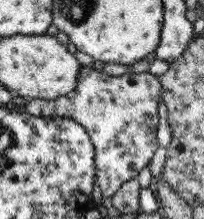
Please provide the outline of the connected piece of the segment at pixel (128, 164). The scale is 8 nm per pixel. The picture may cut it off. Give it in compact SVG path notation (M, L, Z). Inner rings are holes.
M82 66L71 92L53 100L28 99L24 112L32 116L70 117L84 128L94 149L94 174L101 196L112 196L124 182L136 178L157 149L157 108L161 85L149 73L107 76Z

